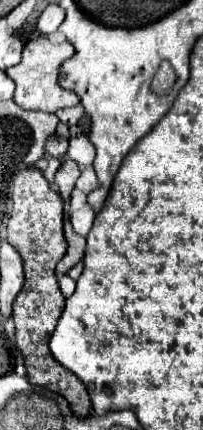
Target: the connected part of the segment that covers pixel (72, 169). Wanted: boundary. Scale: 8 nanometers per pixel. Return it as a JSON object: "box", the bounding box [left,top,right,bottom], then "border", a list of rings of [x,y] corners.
{"box":[54,158,80,206],"border":[[[66,158],[66,160],[62,162],[62,166],[58,168],[58,172],[56,172],[56,180],[54,180],[54,182],[56,182],[58,192],[60,192],[60,196],[62,196],[62,200],[64,200],[66,206],[68,206],[70,192],[74,190],[74,184],[76,184],[78,176],[80,176],[80,168],[78,168],[78,164],[76,164],[74,160],[70,160],[70,158]]]}

